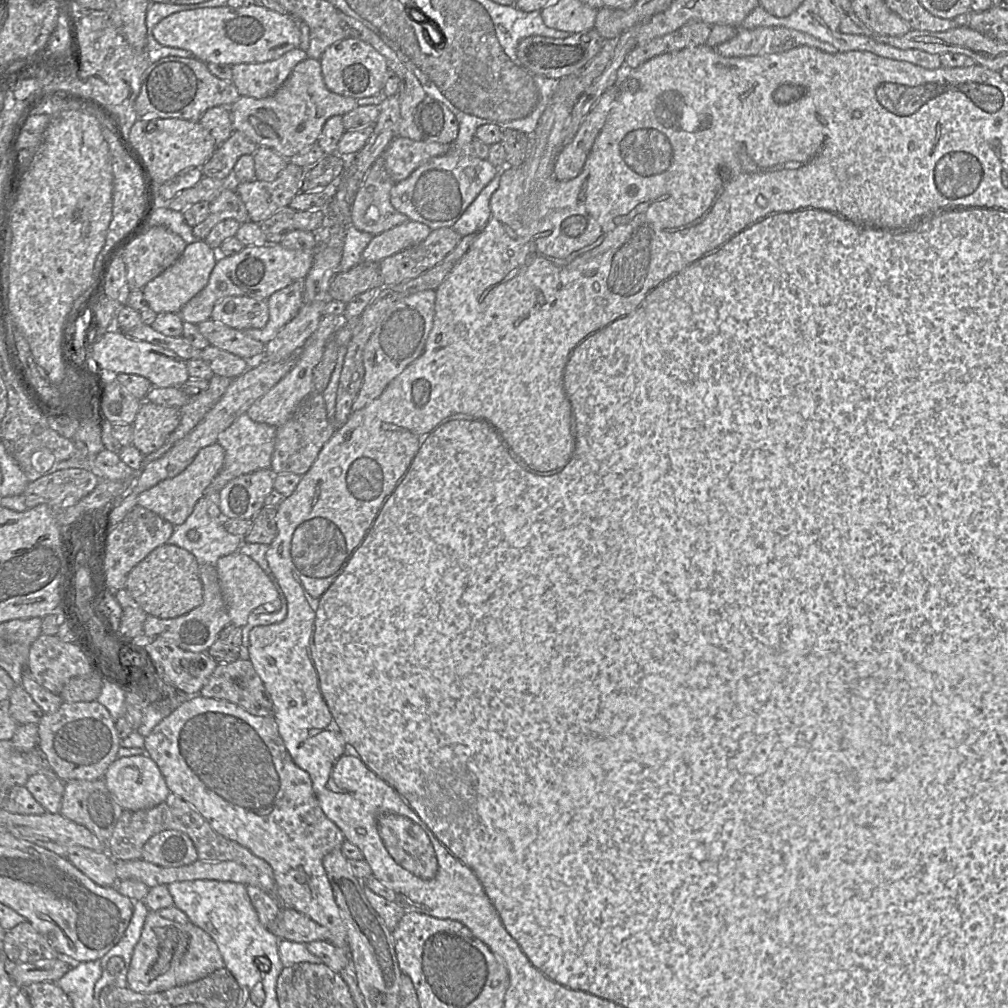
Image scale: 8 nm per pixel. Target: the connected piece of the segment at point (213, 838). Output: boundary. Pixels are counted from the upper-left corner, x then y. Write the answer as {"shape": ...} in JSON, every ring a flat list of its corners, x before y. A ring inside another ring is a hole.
{"shape":[[172,792,164,802,151,809,123,810,107,842,107,853,115,861,140,860,146,842,152,836,165,830,180,831,189,836,197,850,198,859,201,861,232,861,273,878,273,869,268,862,255,856,237,842,228,840,215,832,201,814]]}

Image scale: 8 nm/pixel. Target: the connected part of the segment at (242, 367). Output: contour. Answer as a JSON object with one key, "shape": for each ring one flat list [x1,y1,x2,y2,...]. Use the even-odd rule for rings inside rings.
{"shape":[[212,345,202,350,200,359,211,368,215,375,228,378,236,378,253,364,251,361]]}

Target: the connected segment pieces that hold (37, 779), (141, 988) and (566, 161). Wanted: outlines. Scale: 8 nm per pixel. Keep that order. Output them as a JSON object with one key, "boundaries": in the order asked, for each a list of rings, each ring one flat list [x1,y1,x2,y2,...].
{"boundaries":[[[51,768,32,775,25,787,47,812,60,814,65,782]],[[149,911,127,974,128,987,138,993,158,993,198,981,224,968,213,938,190,921,180,924]],[[617,86,609,87,587,114,573,139,564,145,554,166,557,180,571,180,580,174,616,97]]]}

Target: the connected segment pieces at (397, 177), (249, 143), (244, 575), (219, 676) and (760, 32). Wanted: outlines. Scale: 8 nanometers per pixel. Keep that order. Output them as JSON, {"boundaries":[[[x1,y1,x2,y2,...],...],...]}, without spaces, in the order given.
{"boundaries":[[[396,137,382,153,389,176,398,183,429,159,448,152,450,144]],[[234,131,224,143,216,148,211,158,201,167,203,176,230,180,238,159,246,154,254,155,258,148,259,146,245,134]],[[236,551,222,556,216,565,222,595,227,607,231,623,242,628,248,622,250,613,259,606,267,613,278,611,281,607,279,594,260,565,248,555]],[[250,660,218,664,200,695,226,700,255,716,274,717,273,702]],[[784,27,738,28,732,39,718,45,715,49,723,57,748,57,778,54,796,47,807,46,828,54,838,50,829,43,793,29]]]}

